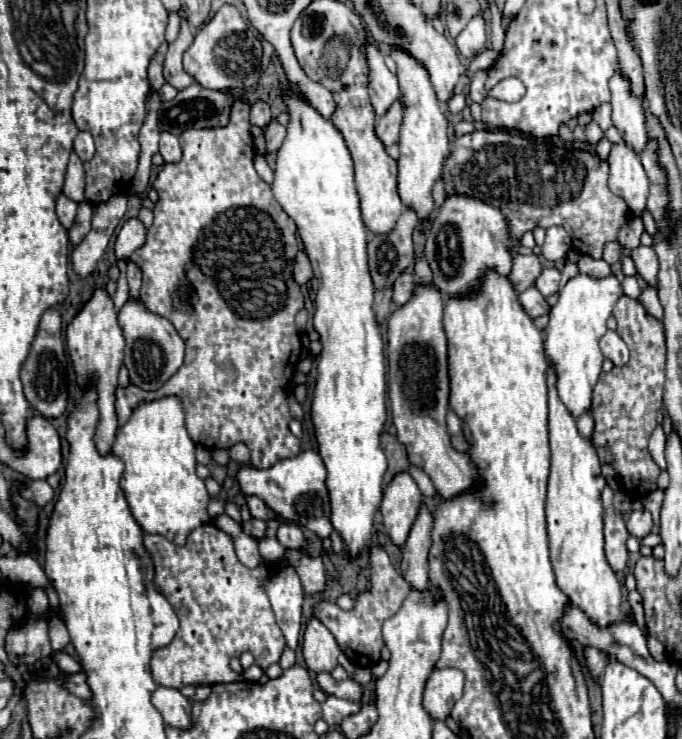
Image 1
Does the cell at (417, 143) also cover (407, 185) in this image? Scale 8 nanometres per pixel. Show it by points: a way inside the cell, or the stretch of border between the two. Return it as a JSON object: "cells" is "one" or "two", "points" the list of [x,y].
{"cells":"one","points":[[417,164]]}

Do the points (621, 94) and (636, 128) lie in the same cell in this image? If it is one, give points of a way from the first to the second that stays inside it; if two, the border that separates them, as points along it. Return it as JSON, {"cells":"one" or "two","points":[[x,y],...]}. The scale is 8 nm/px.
{"cells":"one","points":[[630,111]]}

